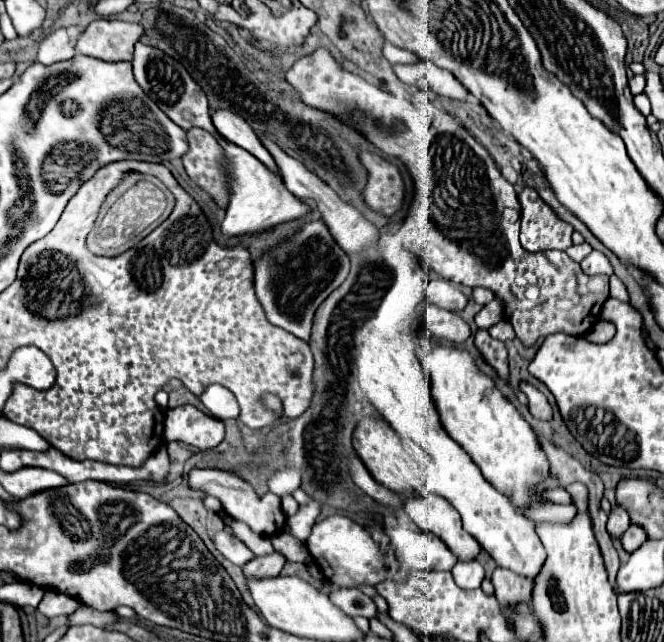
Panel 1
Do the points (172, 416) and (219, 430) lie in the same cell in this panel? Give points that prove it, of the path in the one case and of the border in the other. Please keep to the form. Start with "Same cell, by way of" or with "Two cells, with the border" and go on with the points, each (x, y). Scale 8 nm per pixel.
Same cell, by way of (191, 433), (213, 429)

